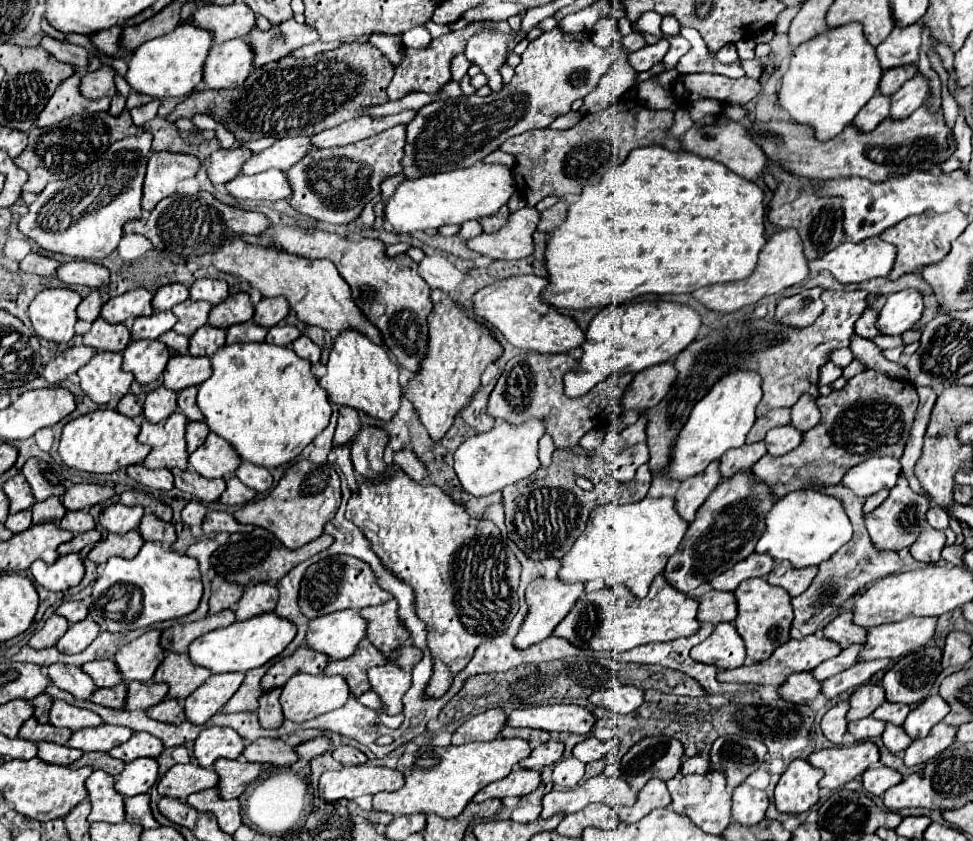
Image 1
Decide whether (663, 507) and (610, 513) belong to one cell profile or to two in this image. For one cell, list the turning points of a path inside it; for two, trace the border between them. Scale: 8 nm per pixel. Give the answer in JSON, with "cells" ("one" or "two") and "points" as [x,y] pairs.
{"cells":"one","points":[[641,525]]}

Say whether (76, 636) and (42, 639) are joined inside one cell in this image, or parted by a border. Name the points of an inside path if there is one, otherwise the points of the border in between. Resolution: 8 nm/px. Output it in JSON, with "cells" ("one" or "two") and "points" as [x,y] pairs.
{"cells":"two","points":[[56,647],[58,640],[60,640],[60,638],[62,638],[62,636],[66,634],[71,623]]}

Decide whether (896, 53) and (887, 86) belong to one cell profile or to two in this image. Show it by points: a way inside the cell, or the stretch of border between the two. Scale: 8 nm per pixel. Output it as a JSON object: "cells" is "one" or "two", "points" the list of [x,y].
{"cells":"two","points":[[885,71],[889,70],[890,68],[905,66],[906,64],[918,65]]}

